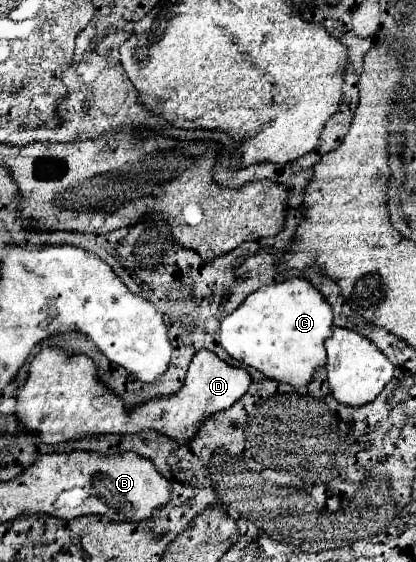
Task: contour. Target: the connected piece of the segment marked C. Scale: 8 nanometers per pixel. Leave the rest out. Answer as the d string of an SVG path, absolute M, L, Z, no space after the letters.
M289 278L263 286L221 322L219 344L241 364L257 368L263 376L305 386L313 372L325 364L325 340L331 336L333 312L323 294L307 278Z

